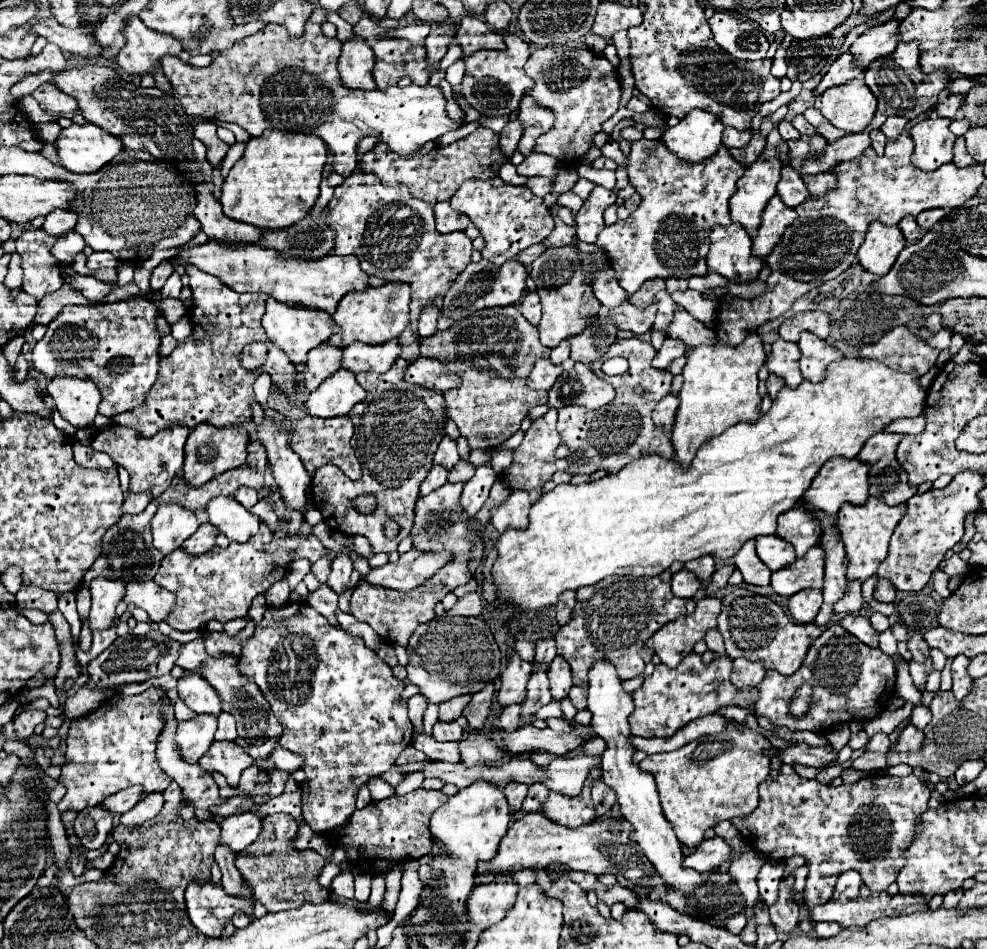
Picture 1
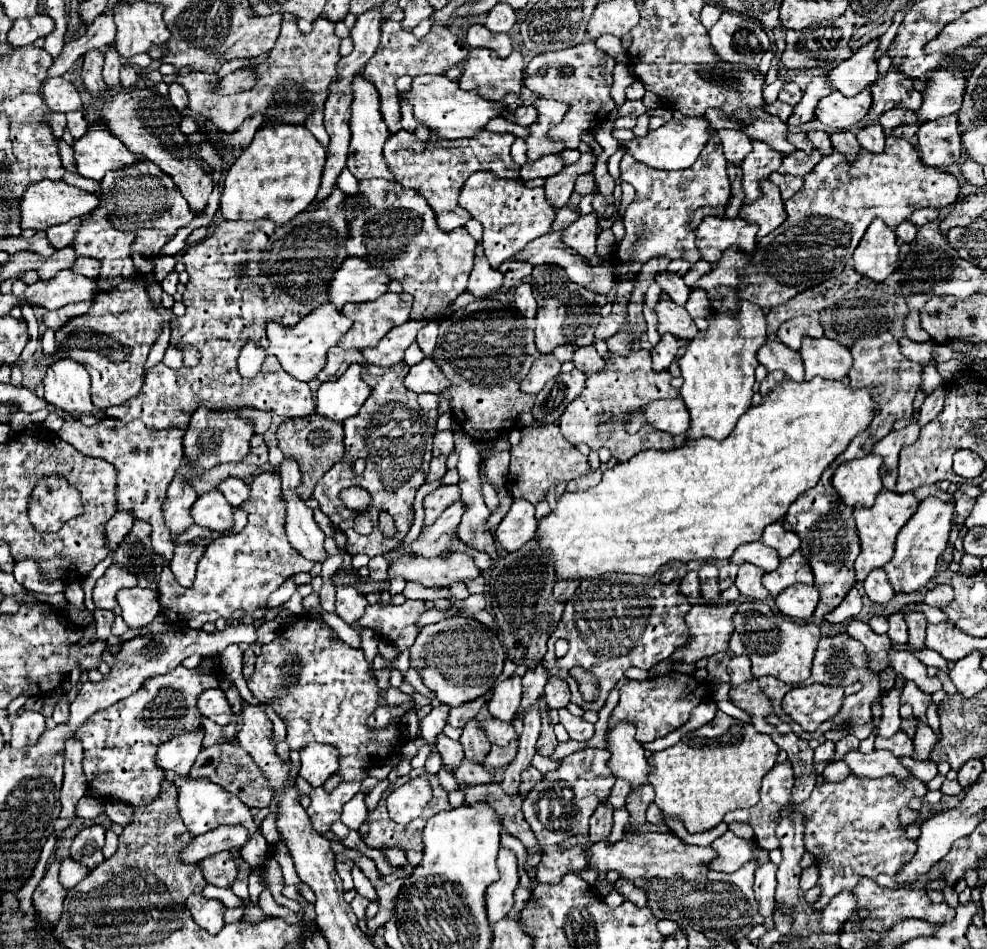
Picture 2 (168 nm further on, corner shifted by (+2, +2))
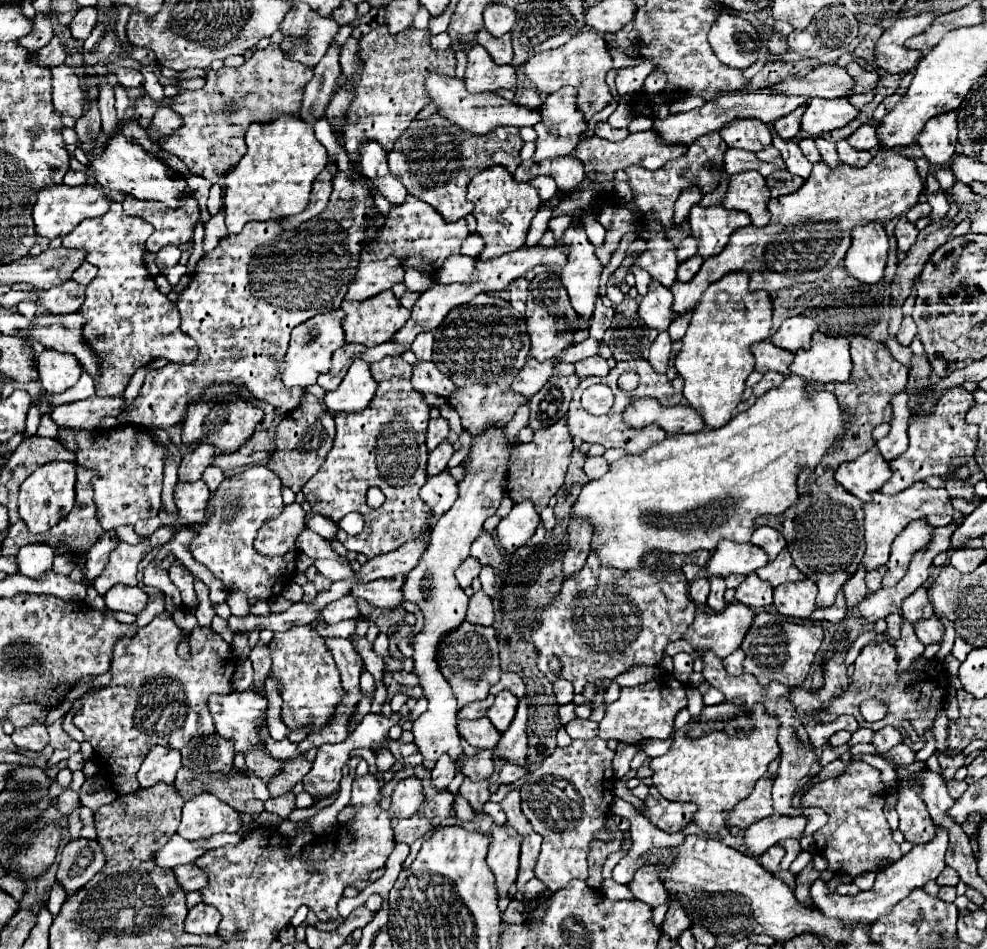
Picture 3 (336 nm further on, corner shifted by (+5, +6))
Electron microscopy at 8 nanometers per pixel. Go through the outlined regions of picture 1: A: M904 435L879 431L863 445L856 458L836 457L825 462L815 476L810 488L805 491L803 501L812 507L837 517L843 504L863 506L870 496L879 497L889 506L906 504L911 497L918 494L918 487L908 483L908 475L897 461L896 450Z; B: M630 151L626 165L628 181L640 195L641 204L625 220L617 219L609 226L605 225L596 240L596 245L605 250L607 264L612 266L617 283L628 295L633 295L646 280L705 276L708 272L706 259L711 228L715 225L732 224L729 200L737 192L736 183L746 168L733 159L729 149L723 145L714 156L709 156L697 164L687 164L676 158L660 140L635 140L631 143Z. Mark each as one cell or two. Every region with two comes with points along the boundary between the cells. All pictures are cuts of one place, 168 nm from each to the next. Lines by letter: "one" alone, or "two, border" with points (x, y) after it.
A: two, border (856, 457), (865, 461), (870, 466), (867, 479), (868, 493), (870, 495)
B: one

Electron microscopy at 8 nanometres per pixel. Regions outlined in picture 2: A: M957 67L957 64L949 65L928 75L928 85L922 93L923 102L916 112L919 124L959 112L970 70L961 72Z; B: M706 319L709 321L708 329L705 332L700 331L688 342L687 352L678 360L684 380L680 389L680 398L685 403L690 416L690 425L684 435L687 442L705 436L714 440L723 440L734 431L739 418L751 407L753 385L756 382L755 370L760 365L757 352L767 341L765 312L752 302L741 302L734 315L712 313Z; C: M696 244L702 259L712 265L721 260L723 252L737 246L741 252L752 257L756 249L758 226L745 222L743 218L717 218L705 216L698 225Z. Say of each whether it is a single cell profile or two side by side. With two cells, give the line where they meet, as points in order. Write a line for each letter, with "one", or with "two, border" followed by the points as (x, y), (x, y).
A: one
B: one
C: one

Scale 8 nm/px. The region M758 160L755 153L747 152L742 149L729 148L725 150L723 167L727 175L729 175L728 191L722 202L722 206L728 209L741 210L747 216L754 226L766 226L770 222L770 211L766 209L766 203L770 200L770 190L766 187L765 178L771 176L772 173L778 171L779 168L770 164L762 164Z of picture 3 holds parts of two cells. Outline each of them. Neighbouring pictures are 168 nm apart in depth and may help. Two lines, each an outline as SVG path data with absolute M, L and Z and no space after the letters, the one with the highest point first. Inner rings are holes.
M727 147L724 153L723 167L729 176L739 174L739 172L756 170L764 178L768 178L779 169L777 166L772 164L768 166L768 164L762 164L760 161L753 152Z
M748 170L739 172L729 176L728 191L722 202L722 206L728 209L741 210L747 216L750 216L750 221L754 226L766 226L770 222L770 211L766 209L766 203L770 200L770 190L766 187L765 178L756 170Z

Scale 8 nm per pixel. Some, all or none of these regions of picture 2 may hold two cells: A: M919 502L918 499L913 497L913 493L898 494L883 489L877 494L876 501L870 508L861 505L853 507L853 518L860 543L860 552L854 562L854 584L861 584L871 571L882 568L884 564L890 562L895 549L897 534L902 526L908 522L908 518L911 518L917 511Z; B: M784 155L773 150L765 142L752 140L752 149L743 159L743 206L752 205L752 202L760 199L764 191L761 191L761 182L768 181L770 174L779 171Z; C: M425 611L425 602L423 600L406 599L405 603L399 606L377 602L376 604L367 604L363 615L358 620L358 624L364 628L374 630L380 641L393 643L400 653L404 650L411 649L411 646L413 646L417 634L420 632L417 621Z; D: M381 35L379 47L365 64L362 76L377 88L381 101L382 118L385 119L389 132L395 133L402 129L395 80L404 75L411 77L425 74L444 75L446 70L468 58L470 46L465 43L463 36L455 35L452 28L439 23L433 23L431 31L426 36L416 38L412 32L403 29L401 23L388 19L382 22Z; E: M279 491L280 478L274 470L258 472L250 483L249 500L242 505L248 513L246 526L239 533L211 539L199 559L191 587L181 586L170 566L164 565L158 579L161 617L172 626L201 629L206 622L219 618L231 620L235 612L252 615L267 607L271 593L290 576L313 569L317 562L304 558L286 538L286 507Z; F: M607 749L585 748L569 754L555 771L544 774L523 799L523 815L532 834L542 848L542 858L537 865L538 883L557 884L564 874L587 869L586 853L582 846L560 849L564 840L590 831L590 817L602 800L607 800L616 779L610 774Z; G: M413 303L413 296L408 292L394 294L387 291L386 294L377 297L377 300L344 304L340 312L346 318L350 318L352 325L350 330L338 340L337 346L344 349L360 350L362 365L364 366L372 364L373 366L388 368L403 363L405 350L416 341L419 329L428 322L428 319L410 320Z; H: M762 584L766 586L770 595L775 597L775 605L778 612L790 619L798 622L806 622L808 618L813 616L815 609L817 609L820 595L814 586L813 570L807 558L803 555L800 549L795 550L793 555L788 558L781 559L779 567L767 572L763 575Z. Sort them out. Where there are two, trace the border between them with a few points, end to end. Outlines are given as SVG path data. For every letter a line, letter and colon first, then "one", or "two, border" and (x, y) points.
A: one
B: one
C: one
D: one
E: one
F: one
G: two, border (409, 319), (392, 328), (375, 345), (363, 347), (360, 350)
H: two, border (813, 585), (802, 582), (793, 583), (775, 597)

